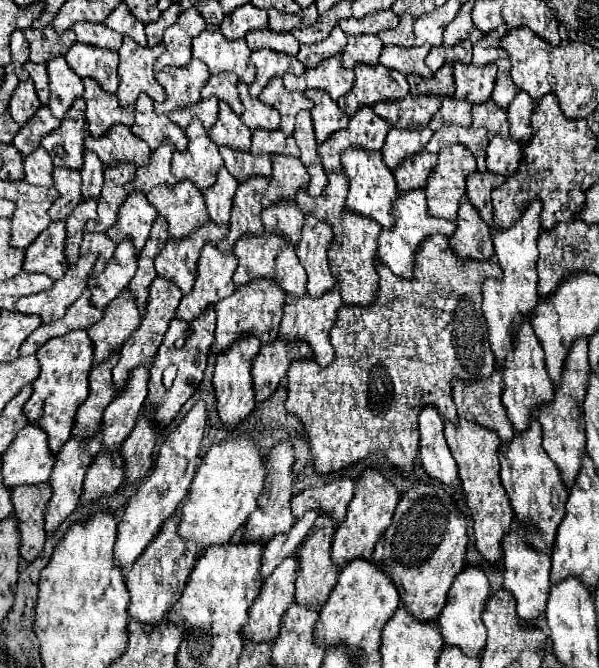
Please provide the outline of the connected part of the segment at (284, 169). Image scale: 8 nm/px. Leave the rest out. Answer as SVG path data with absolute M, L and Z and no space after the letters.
M272 156L272 178L270 186L262 198L262 206L270 206L282 198L294 198L298 188L306 188L310 182L310 174L300 162L300 158L292 156Z

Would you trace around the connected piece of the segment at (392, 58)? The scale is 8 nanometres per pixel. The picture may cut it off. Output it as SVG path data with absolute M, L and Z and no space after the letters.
M384 46L380 54L380 64L386 68L400 70L402 74L420 74L424 78L432 76L428 66L424 64L424 58L428 54L430 46Z

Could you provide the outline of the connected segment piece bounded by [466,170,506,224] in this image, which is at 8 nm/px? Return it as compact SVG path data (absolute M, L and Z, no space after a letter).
M476 170L476 172L470 174L468 180L466 180L468 200L478 208L480 216L482 216L488 224L490 224L492 212L494 212L492 200L490 200L490 192L492 192L492 188L504 184L504 180L506 180L506 178L504 178L502 174L492 174L492 172L488 172L488 170L486 170L484 174L480 174L480 172Z

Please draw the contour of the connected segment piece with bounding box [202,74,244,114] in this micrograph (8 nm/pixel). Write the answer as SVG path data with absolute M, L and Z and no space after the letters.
M216 74L216 76L210 76L208 82L206 82L204 88L202 88L202 98L216 96L218 100L228 102L230 108L232 108L236 114L242 114L242 112L244 112L244 106L242 106L240 98L238 98L236 84L238 84L236 74Z

